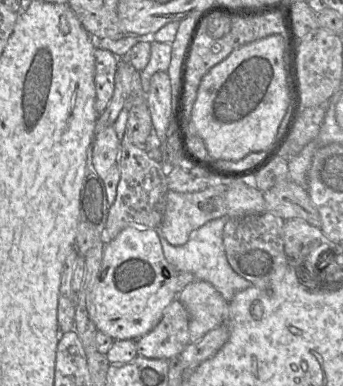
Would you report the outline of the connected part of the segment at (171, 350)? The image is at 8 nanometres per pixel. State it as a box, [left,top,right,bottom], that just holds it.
[136,299,189,361]

